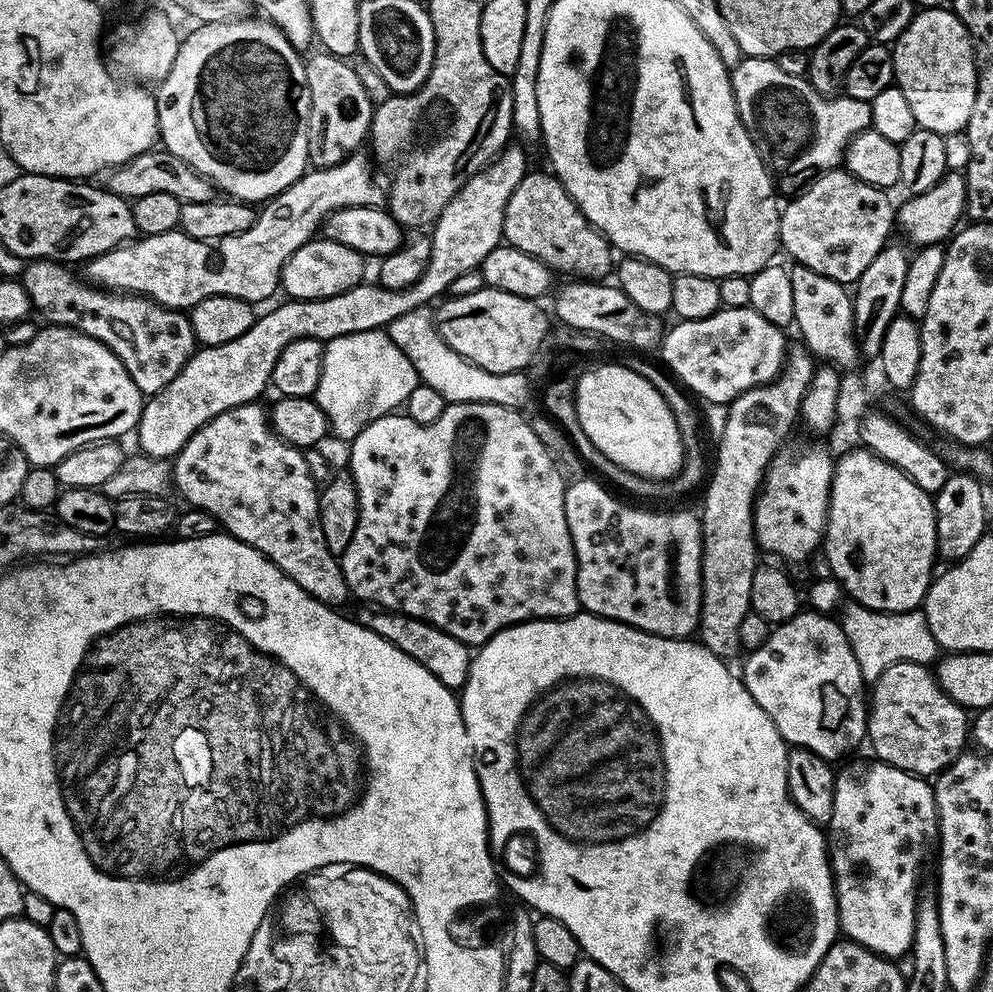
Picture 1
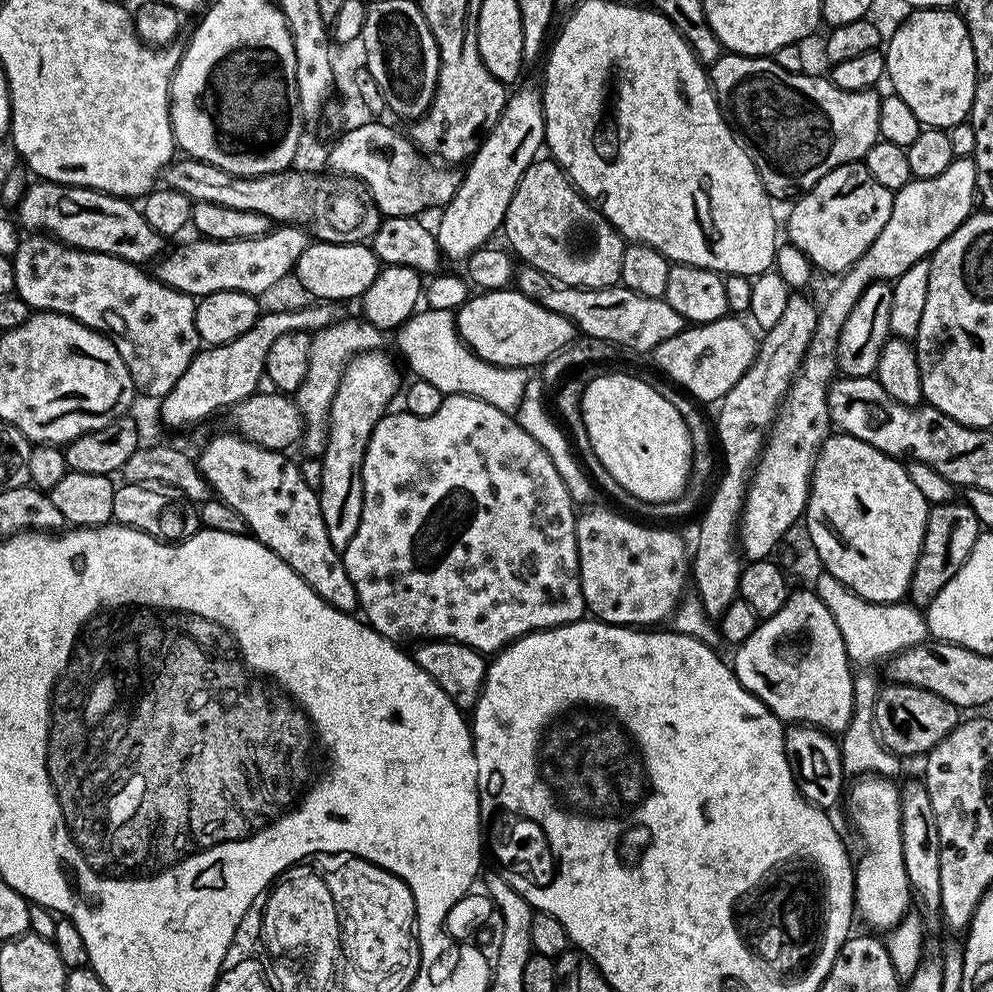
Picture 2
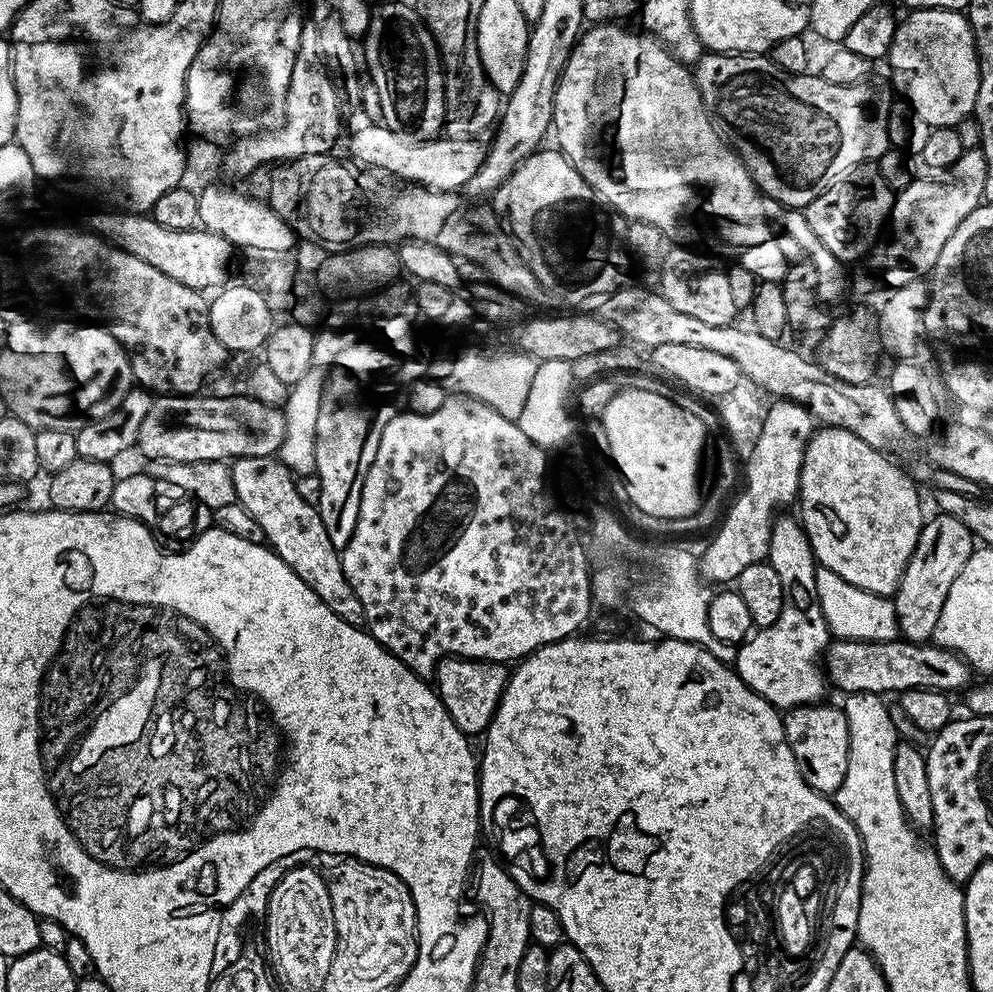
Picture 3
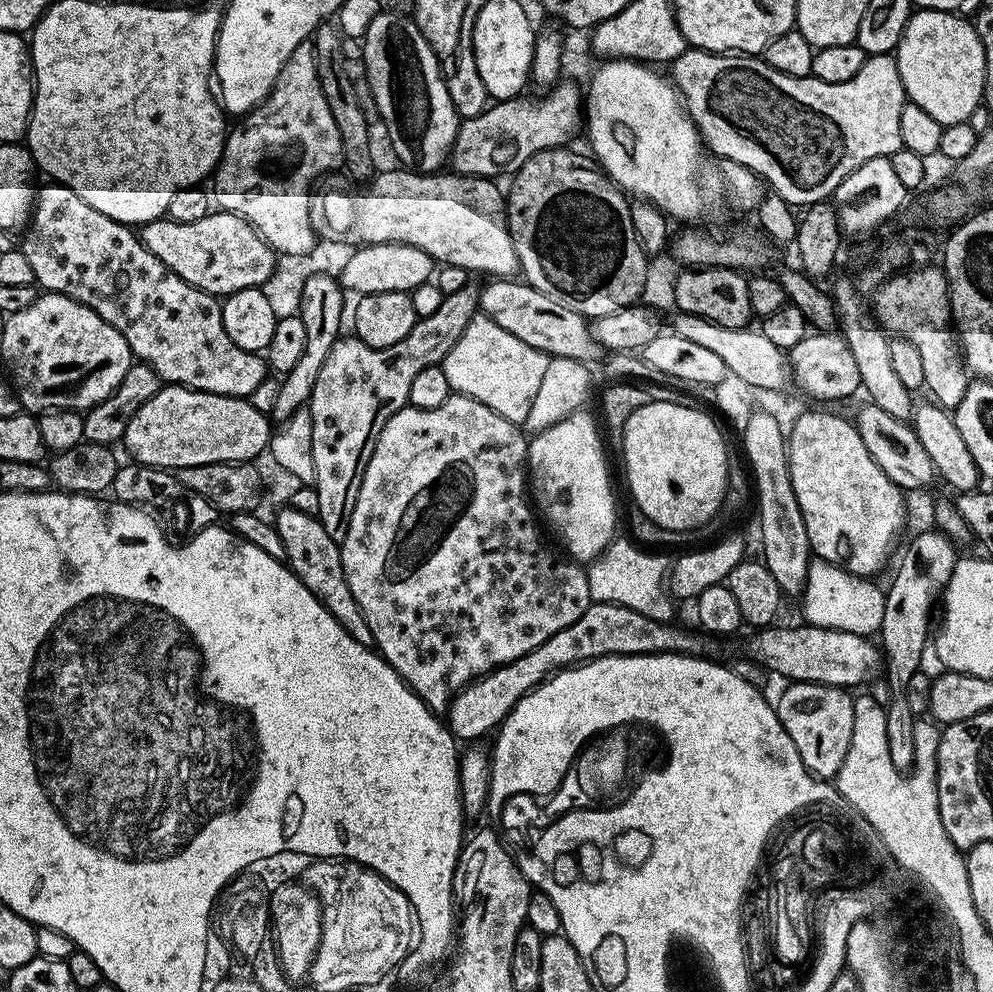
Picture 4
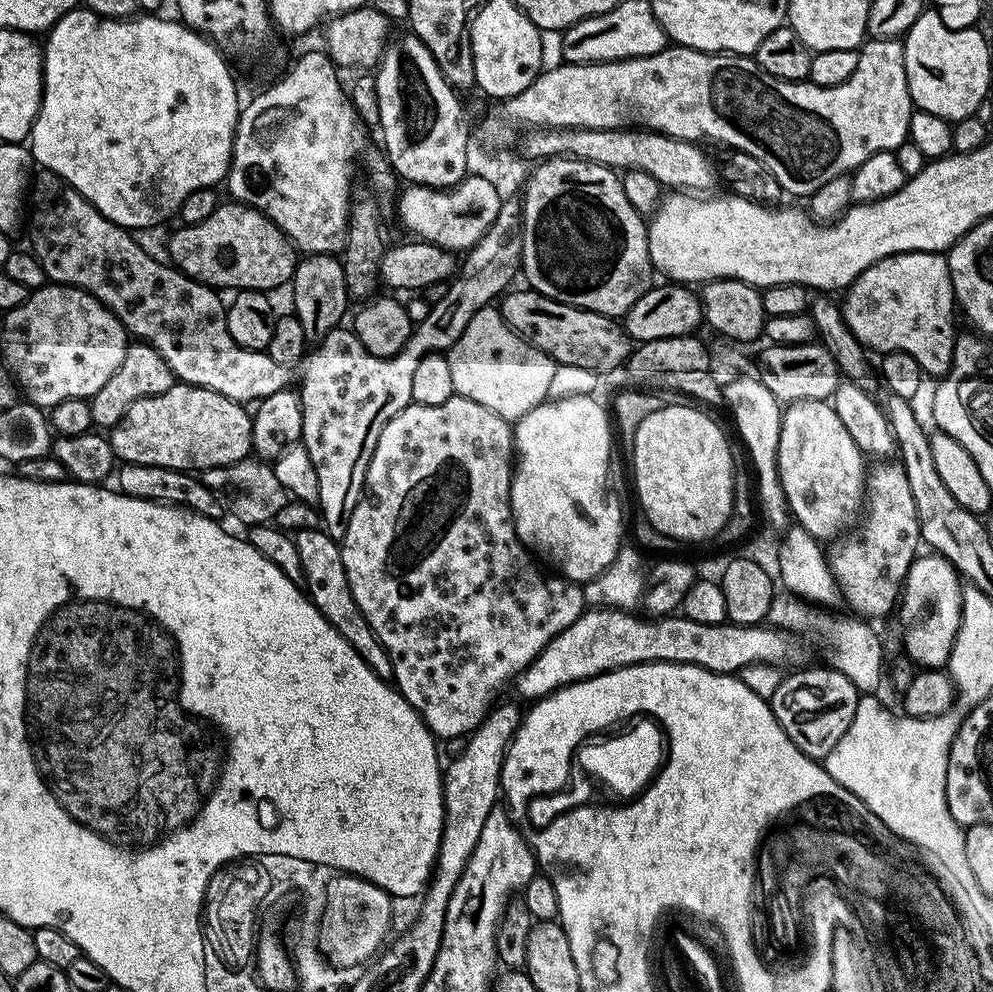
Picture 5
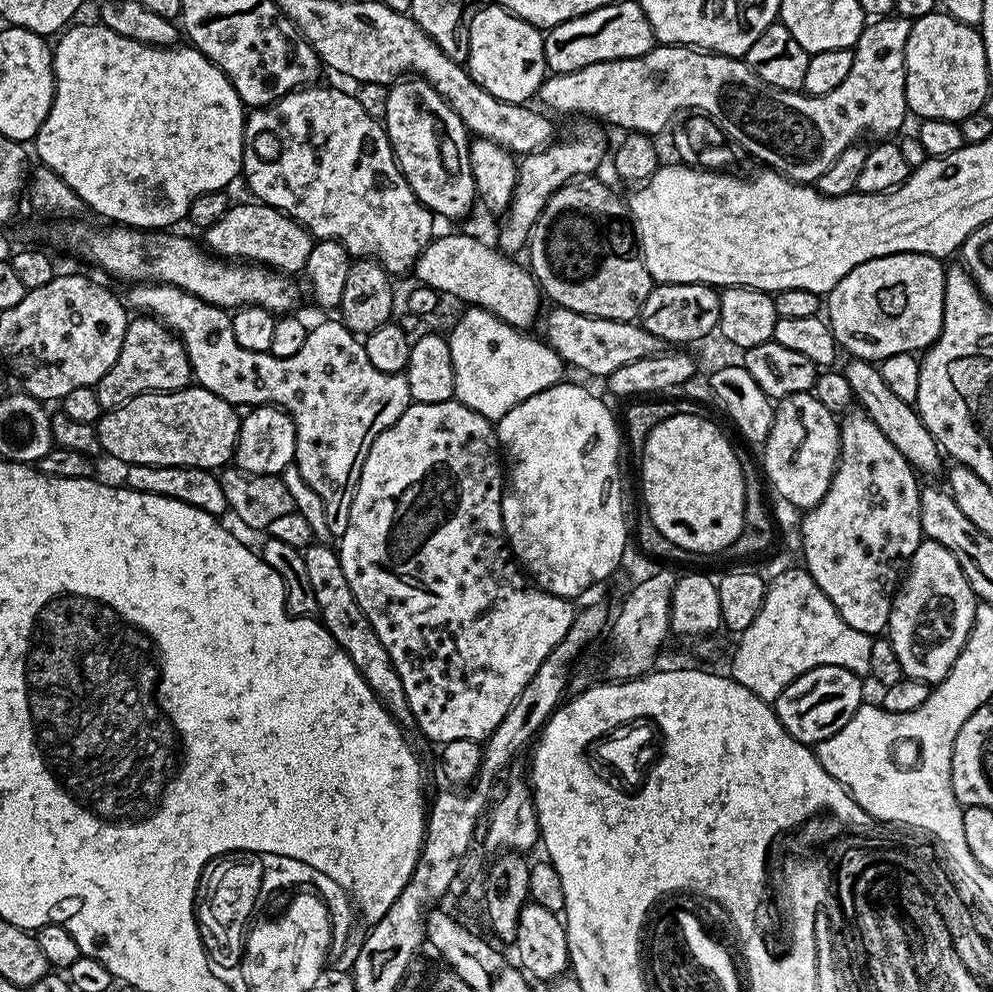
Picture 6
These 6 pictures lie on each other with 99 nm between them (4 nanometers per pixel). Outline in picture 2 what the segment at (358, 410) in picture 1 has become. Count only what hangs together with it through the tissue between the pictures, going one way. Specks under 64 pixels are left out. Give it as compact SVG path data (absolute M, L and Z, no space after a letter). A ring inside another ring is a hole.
M357 318L357 320L339 319L327 325L321 332L312 336L310 350L310 370L306 372L306 378L302 386L294 394L298 410L304 419L304 435L302 448L312 458L323 457L324 447L328 441L328 419L330 418L330 406L334 402L334 396L340 385L344 371L355 356L364 352L375 352L385 347L385 333L372 325L369 320Z

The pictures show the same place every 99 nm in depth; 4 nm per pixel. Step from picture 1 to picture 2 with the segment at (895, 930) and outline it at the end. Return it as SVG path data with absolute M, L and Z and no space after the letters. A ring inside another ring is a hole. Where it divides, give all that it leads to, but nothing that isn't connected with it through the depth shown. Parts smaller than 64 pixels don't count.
M865 774L853 779L846 788L846 804L848 800L848 816L852 819L852 828L860 835L864 843L864 853L860 860L855 861L854 877L856 883L856 898L854 901L855 911L869 924L869 929L891 930L900 923L909 913L908 900L910 904L910 889L908 886L908 875L902 858L902 838L900 837L900 794L901 789L896 788L897 781L887 776Z

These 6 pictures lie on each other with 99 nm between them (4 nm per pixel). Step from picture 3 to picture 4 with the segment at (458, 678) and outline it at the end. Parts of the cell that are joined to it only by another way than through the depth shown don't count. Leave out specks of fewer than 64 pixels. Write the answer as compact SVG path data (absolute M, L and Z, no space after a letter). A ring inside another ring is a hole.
M591 603L586 614L578 618L578 622L570 622L566 630L558 630L558 634L546 638L546 642L530 650L530 654L522 654L522 658L514 658L514 662L495 668L484 676L477 676L471 684L456 693L446 713L447 727L452 729L452 735L457 741L479 741L476 740L479 736L484 736L487 732L495 733L517 711L522 697L539 689L555 672L575 668L578 664L603 656L654 656L657 652L700 656L704 648L703 638L705 639L703 635L700 636L679 628L676 622L655 621L626 606Z

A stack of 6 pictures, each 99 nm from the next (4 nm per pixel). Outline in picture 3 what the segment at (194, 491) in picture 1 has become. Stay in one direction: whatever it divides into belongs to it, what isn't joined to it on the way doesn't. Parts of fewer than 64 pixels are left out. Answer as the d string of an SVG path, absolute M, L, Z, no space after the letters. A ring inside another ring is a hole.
M244 456L231 461L237 501L262 526L267 547L275 552L284 567L305 584L325 608L345 624L364 624L362 602L354 594L354 586L346 582L340 552L330 542L326 526L322 526L320 509L306 502L296 489L296 476L276 456Z

